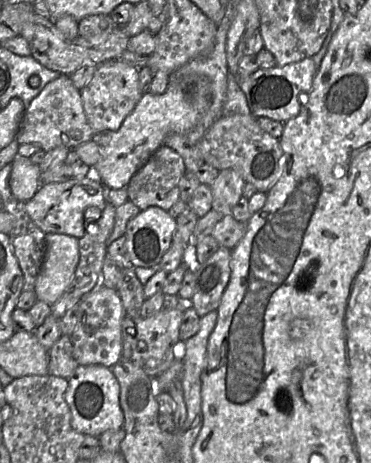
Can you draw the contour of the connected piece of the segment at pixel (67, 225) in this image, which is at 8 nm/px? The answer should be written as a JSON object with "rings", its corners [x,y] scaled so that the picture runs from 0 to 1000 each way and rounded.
{"rings":[[[240,378],[232,382],[194,382],[186,389],[175,393],[162,393],[162,395],[127,395],[127,397],[111,397],[105,408],[100,410],[97,419],[89,423],[86,430],[75,432],[67,436],[67,449],[73,460],[78,462],[81,471],[86,477],[121,503],[151,503],[151,505],[175,505],[175,508],[189,508],[205,514],[218,514],[229,508],[229,490],[226,490],[226,460],[235,449],[256,445],[264,447],[272,454],[280,451],[286,438],[288,438],[288,419],[286,419],[286,408],[299,408],[299,406],[286,406],[272,391],[256,382],[256,378]]]}

